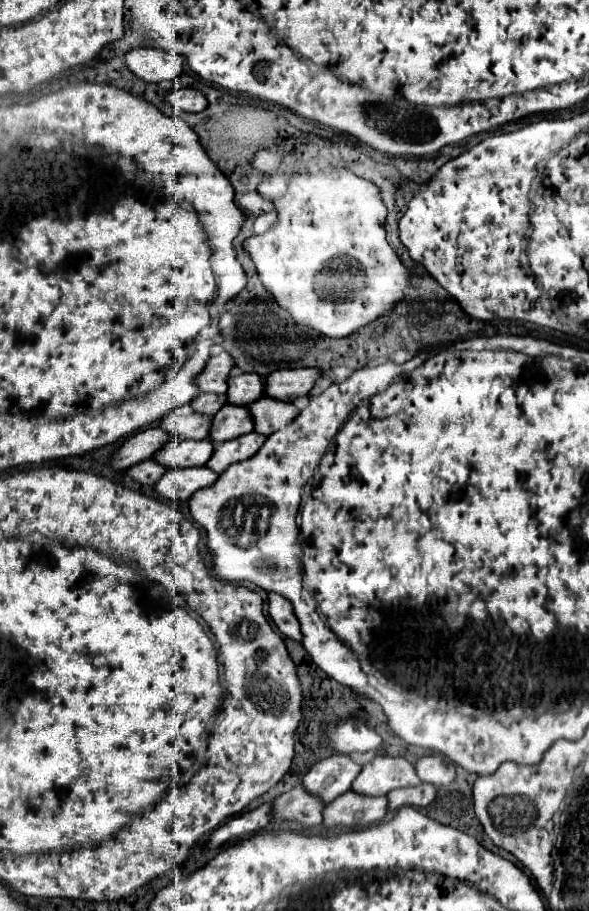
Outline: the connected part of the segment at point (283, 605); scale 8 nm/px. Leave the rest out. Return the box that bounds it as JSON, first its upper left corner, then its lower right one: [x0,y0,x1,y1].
[267,593,301,641]

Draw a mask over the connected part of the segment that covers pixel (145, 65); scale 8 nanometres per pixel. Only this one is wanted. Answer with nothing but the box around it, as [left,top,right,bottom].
[125,49,183,83]

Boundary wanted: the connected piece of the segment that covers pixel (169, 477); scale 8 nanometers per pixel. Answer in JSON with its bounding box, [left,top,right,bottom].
[155,467,217,501]

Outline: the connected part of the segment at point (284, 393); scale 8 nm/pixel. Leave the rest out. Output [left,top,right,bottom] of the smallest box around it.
[265,369,319,401]

